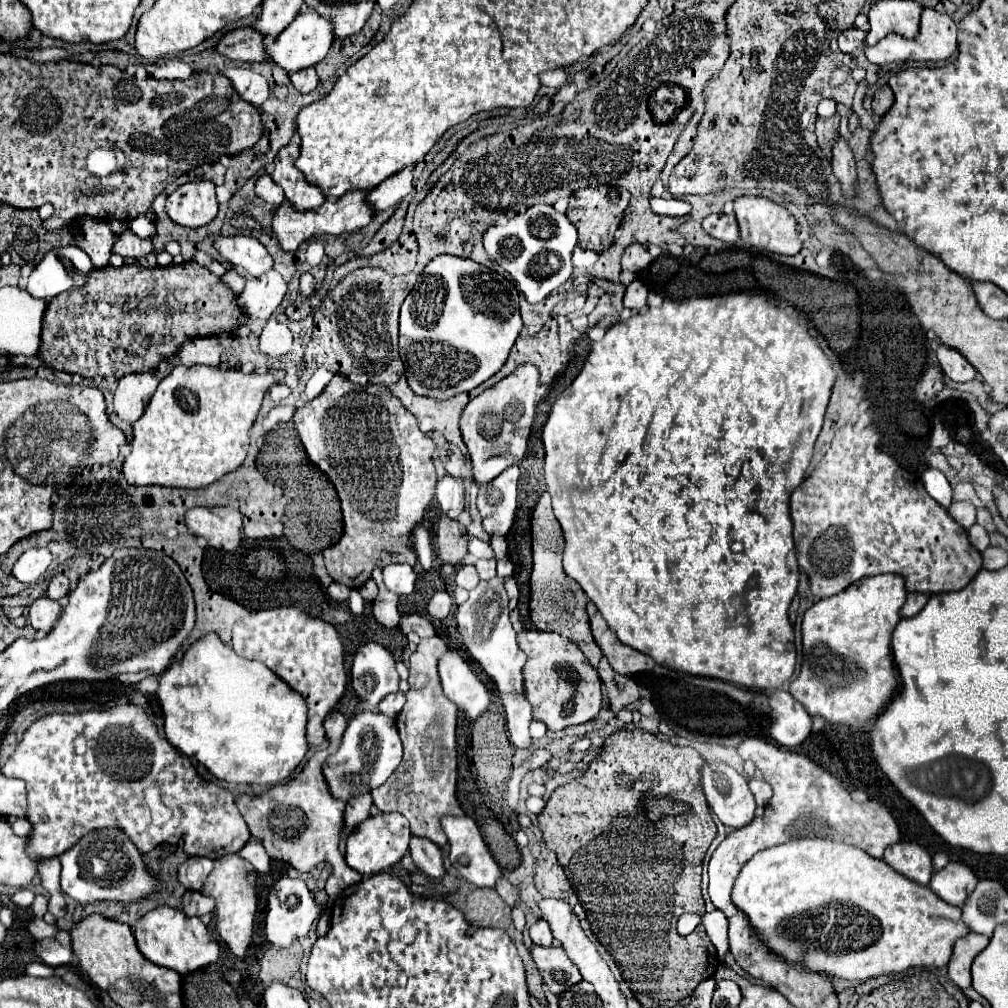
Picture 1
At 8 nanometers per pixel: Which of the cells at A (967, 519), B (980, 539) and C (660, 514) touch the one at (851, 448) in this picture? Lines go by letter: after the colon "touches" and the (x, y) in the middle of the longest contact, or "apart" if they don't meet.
A: touches (955, 519)
B: touches (971, 543)
C: touches (792, 522)

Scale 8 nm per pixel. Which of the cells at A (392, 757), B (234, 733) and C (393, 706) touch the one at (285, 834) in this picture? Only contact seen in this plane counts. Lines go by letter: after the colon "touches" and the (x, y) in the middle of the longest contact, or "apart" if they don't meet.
A: touches (324, 762)
B: touches (302, 763)
C: apart

